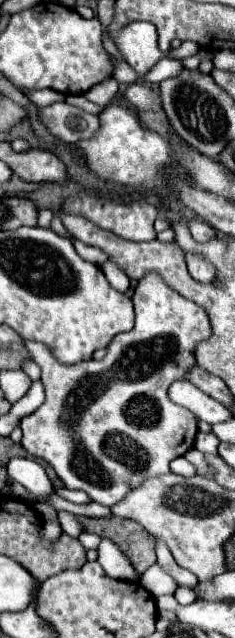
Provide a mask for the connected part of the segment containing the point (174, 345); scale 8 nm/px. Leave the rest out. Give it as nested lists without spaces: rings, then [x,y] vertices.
[[[149,273],[139,281],[133,293],[133,307],[135,327],[127,333],[119,333],[107,347],[107,355],[101,361],[89,359],[77,365],[61,365],[45,345],[25,341],[31,357],[41,367],[45,403],[35,413],[21,419],[21,445],[33,457],[47,461],[65,487],[85,491],[91,501],[107,507],[123,499],[129,489],[139,487],[143,479],[169,473],[169,463],[193,449],[195,435],[199,431],[199,419],[165,395],[169,385],[175,379],[183,379],[185,371],[195,363],[195,345],[211,335],[205,309],[175,293],[157,273]]]

